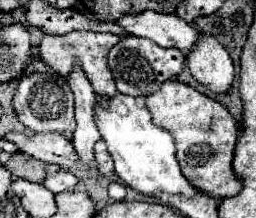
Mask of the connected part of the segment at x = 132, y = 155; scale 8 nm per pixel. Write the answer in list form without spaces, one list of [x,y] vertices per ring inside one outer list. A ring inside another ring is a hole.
[[[116,93],[114,97],[108,99],[108,107],[104,107],[102,103],[96,103],[94,123],[102,139],[108,143],[108,153],[114,159],[116,175],[124,181],[124,185],[128,185],[130,189],[142,195],[156,195],[160,191],[166,191],[166,193],[184,195],[190,199],[198,193],[198,189],[190,187],[190,183],[180,171],[180,165],[174,153],[172,135],[162,127],[156,127],[152,123],[150,111],[146,107],[138,107],[134,97]]]

